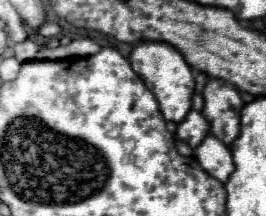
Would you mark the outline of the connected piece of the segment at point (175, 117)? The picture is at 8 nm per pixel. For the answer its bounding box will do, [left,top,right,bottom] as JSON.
[128,42,194,122]

